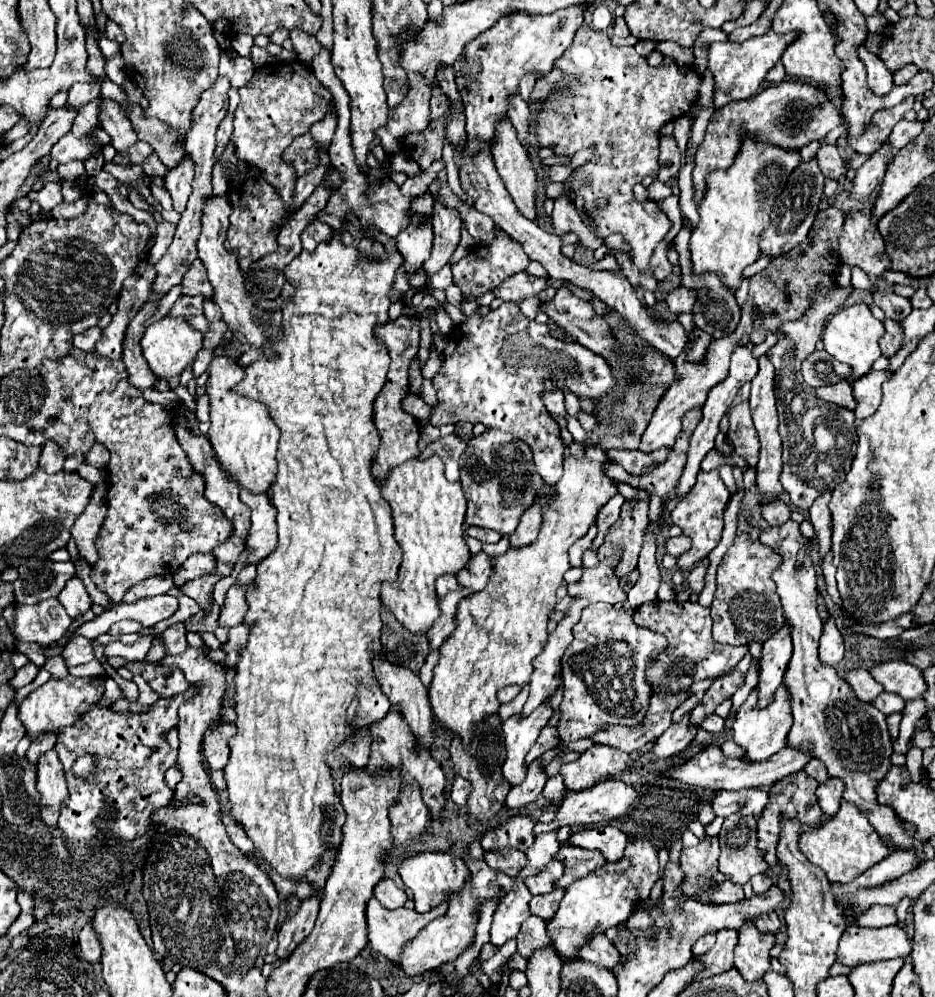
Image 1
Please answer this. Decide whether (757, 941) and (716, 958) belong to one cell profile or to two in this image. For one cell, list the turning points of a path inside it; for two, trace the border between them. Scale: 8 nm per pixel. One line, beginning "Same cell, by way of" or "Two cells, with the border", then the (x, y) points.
Two cells, with the border (733, 967), (733, 951), (738, 939), (737, 930)

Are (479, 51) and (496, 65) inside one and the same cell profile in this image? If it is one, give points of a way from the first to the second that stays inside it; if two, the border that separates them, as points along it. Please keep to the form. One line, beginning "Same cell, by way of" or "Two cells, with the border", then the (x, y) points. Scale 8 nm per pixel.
Same cell, by way of (485, 61)

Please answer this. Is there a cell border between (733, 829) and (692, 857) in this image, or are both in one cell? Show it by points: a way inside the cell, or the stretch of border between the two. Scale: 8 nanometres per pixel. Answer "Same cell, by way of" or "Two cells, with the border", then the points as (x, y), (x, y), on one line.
Two cells, with the border (718, 837), (721, 850), (719, 855), (720, 872), (729, 876), (738, 884), (743, 885)

